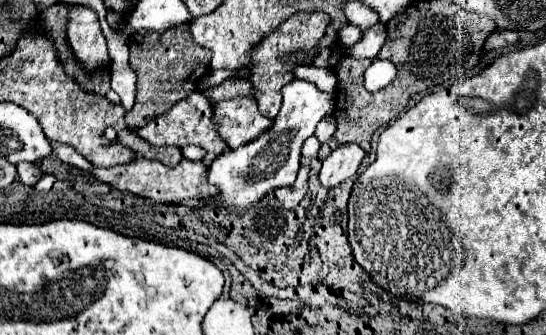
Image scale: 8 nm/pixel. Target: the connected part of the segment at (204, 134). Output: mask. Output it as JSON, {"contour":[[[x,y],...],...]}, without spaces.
{"contour":[[[194,91],[186,99],[180,100],[180,104],[174,104],[164,116],[158,116],[156,120],[150,120],[148,126],[138,128],[138,136],[148,140],[150,144],[174,144],[178,148],[194,144],[204,148],[210,154],[220,156],[228,148],[228,144],[220,140],[212,112],[214,112],[214,106],[210,104],[210,100],[202,92]]]}

